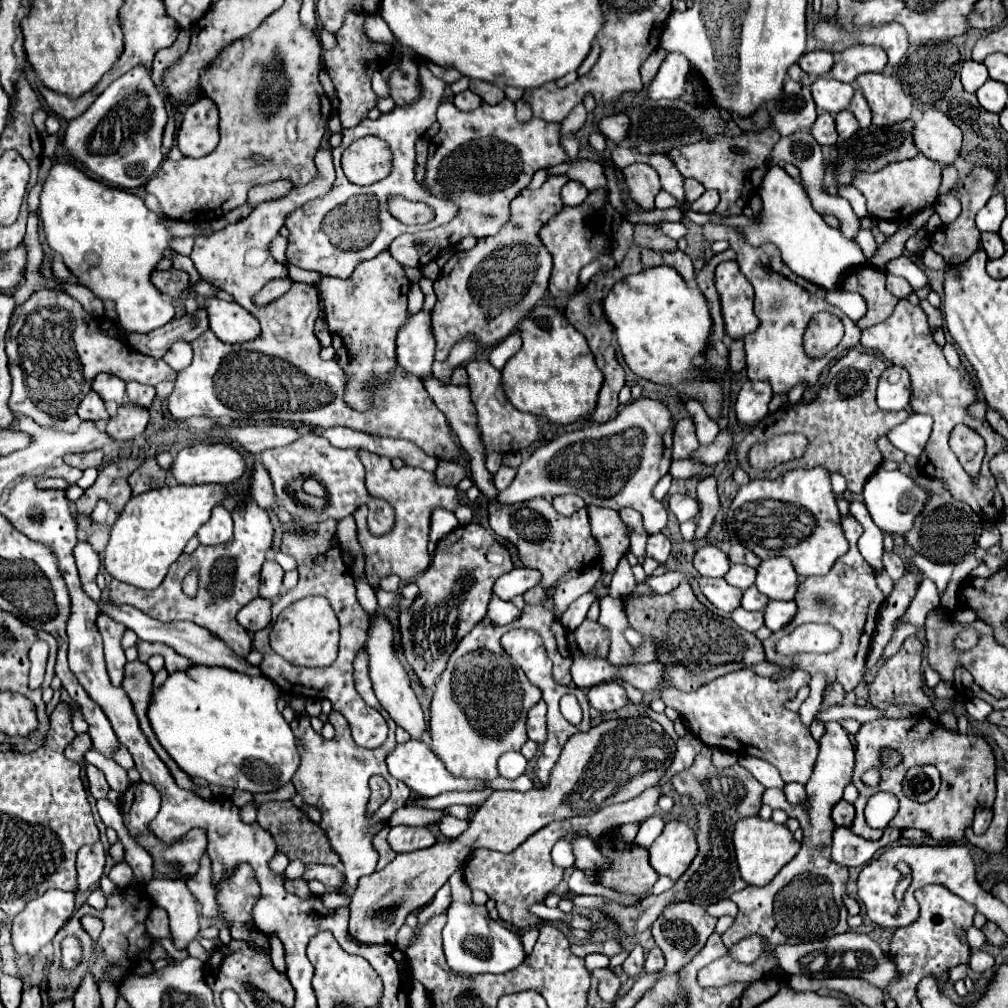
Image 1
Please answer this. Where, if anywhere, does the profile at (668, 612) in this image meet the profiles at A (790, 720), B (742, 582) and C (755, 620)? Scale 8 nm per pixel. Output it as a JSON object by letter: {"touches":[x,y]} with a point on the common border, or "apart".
{"A":{"touches":[720,676]},"B":"apart","C":{"touches":[740,626]}}

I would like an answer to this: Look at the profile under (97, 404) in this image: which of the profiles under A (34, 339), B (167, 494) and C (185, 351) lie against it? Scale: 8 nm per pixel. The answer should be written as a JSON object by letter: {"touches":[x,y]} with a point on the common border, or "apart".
{"A":{"touches":[80,400]},"B":"apart","C":"apart"}

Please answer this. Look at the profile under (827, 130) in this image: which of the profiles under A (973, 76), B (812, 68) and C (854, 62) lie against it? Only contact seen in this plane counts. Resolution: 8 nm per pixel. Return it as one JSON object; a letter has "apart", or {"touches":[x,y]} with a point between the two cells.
{"A":"apart","B":"apart","C":"apart"}

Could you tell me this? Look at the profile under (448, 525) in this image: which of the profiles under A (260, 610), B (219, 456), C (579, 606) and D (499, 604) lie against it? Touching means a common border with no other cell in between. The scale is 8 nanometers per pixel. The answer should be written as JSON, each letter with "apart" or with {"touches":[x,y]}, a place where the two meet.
{"A":"apart","B":"apart","C":"apart","D":"apart"}

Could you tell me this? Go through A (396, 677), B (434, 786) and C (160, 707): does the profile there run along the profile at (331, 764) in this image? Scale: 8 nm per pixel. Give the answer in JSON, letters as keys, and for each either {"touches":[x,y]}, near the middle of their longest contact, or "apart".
{"A":{"touches":[389,715]},"B":{"touches":[391,773]},"C":{"touches":[296,749]}}

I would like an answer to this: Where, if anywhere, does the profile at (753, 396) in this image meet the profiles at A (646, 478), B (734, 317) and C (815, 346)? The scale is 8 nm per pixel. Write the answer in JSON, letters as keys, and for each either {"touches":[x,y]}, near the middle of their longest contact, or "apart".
{"A":"apart","B":"apart","C":"apart"}

